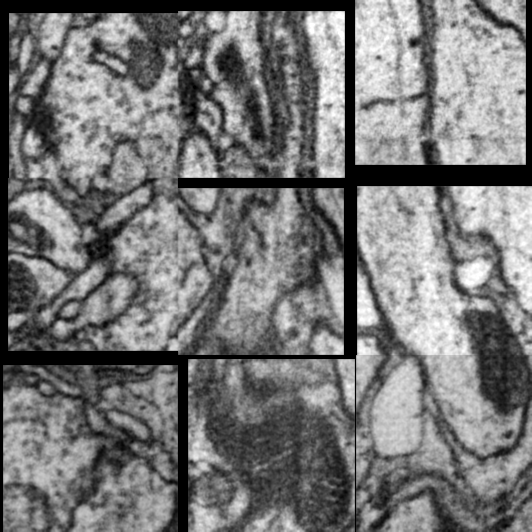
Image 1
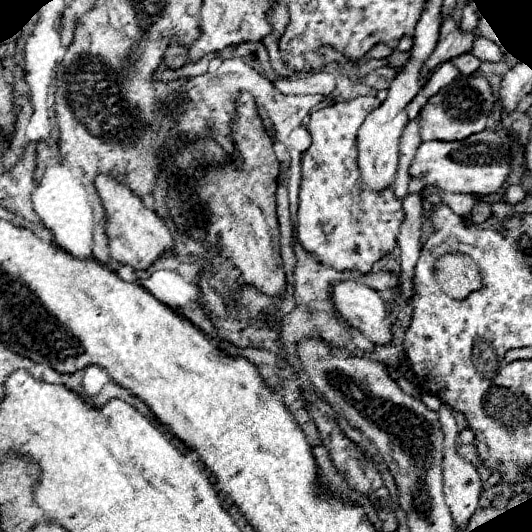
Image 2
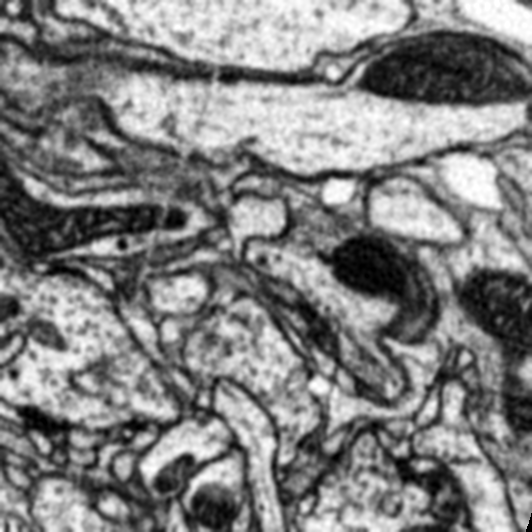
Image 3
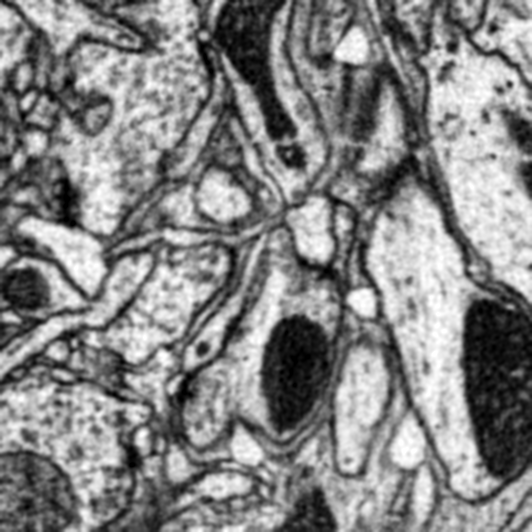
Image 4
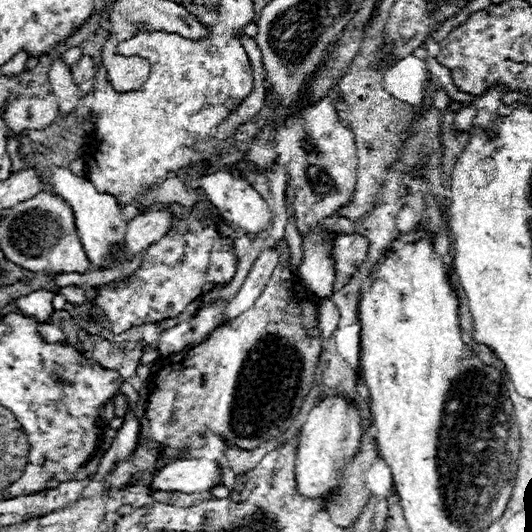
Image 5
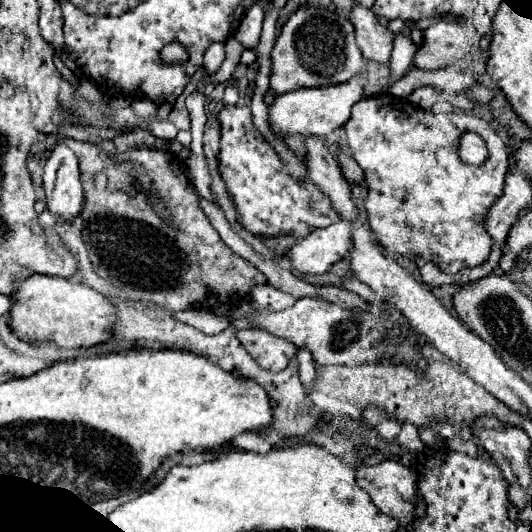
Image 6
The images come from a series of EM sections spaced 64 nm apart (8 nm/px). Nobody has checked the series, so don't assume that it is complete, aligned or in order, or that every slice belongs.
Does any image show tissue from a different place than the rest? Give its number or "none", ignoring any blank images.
none

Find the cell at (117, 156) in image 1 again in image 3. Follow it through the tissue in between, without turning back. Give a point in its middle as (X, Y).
(86, 382)

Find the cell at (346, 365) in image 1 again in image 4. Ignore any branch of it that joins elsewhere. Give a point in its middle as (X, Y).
(363, 392)

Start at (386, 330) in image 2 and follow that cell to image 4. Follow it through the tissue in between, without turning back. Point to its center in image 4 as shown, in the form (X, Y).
(218, 195)

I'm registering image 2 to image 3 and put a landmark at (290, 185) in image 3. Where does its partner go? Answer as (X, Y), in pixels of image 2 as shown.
(201, 316)

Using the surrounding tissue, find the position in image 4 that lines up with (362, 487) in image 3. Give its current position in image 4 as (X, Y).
(90, 421)

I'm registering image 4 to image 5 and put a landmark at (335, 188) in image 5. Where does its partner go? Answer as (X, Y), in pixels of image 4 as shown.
(316, 163)

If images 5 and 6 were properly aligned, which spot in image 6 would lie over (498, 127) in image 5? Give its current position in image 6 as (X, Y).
(385, 509)

